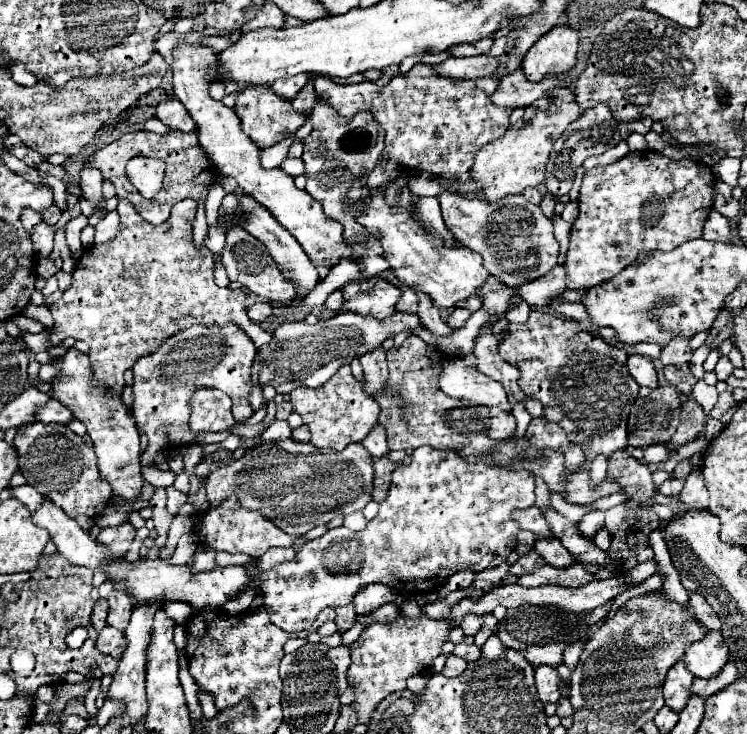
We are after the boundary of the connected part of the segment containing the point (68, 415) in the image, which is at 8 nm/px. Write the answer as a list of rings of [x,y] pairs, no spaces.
[[[49,400],[47,406],[39,408],[35,420],[45,422],[45,424],[53,424],[53,422],[67,424],[69,420],[73,420],[73,412],[71,412],[65,404],[61,404],[61,402],[57,402],[57,400]]]

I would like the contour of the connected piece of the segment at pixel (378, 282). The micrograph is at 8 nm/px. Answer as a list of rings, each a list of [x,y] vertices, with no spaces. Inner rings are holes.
[[[381,278],[347,282],[341,292],[345,312],[355,312],[361,316],[379,316],[379,320],[395,312],[395,302],[401,296],[401,290],[397,286]]]

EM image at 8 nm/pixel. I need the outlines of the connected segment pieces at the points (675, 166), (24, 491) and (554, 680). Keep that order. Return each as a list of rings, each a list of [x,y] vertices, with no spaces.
[[[653,150],[629,152],[615,164],[585,172],[579,192],[579,216],[571,228],[567,252],[567,288],[593,288],[623,268],[627,268],[639,250],[671,250],[679,244],[701,238],[703,224],[713,208],[715,176],[709,166],[691,160],[671,160]]]
[[[25,484],[25,486],[19,486],[19,488],[13,488],[13,498],[21,500],[31,512],[35,512],[43,502],[45,502],[45,496],[41,496],[33,486]]]
[[[541,664],[535,668],[535,686],[537,686],[537,696],[541,702],[557,702],[561,698],[559,694],[559,676],[553,666]]]

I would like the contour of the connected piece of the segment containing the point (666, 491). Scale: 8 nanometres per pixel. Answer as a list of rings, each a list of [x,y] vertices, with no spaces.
[[[670,478],[658,488],[658,492],[665,496],[677,496],[681,492],[684,482],[684,480]]]

